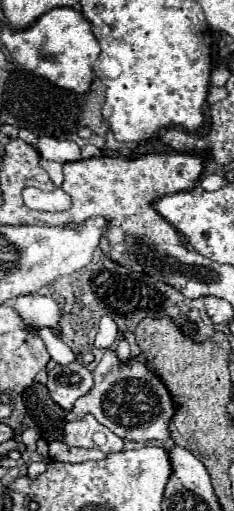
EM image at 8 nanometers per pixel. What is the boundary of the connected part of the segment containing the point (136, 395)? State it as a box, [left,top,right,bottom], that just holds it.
[64,348,176,442]

